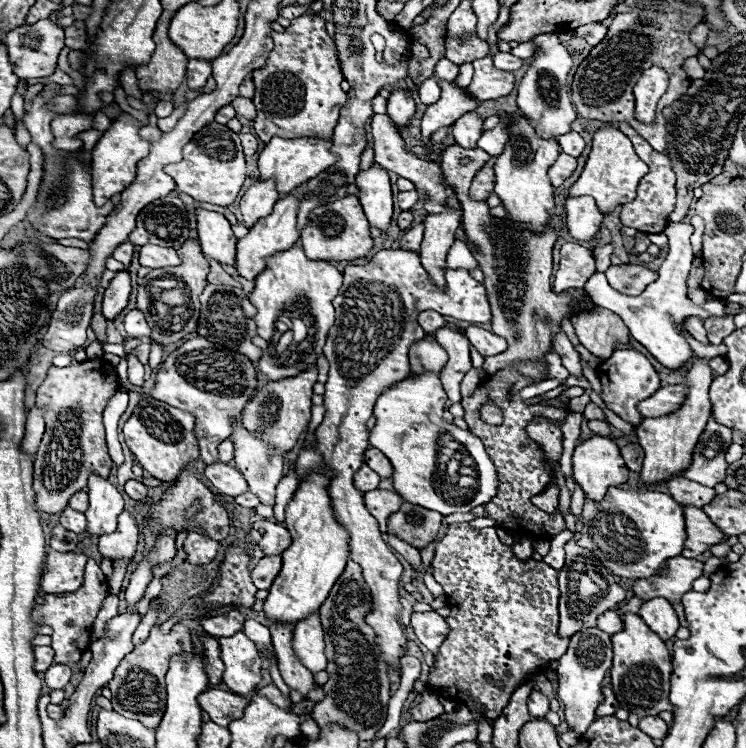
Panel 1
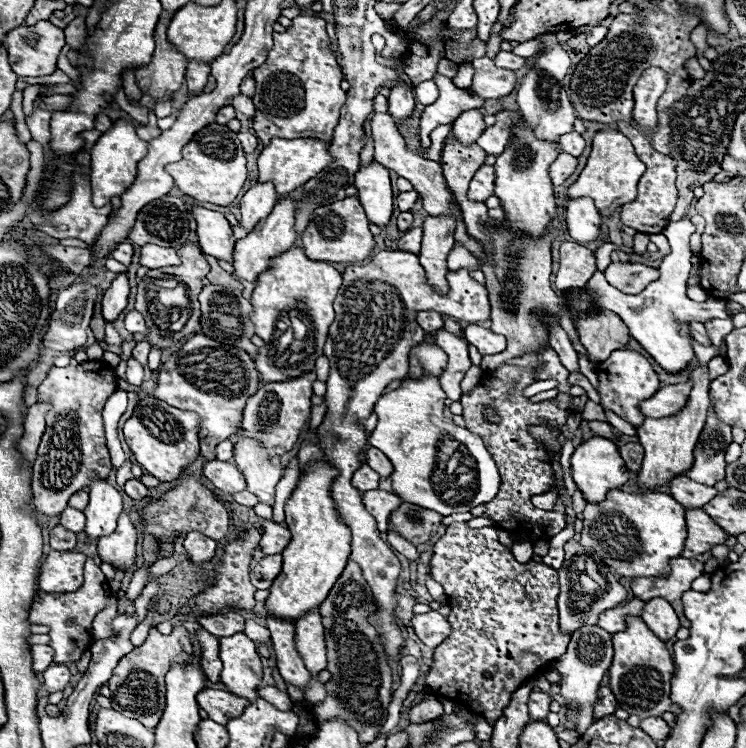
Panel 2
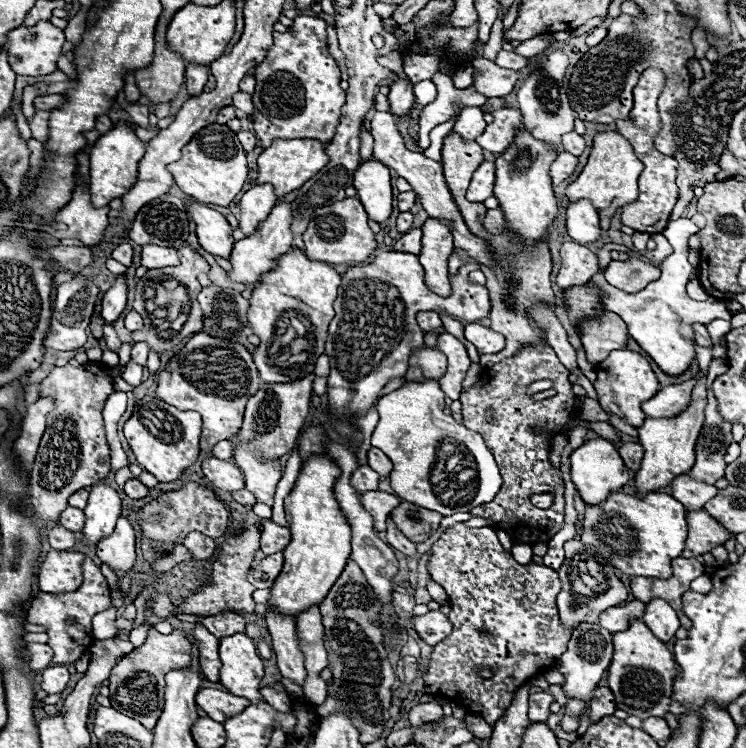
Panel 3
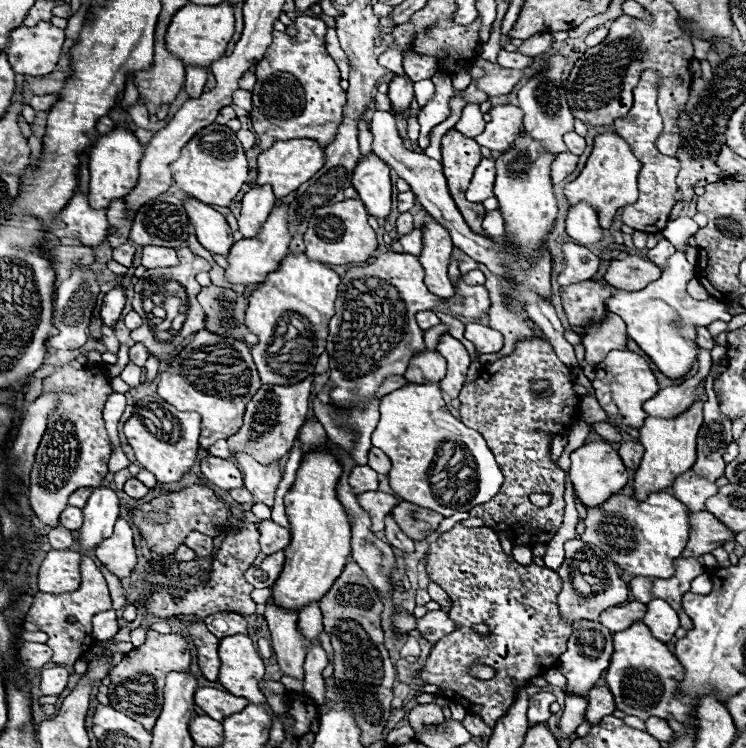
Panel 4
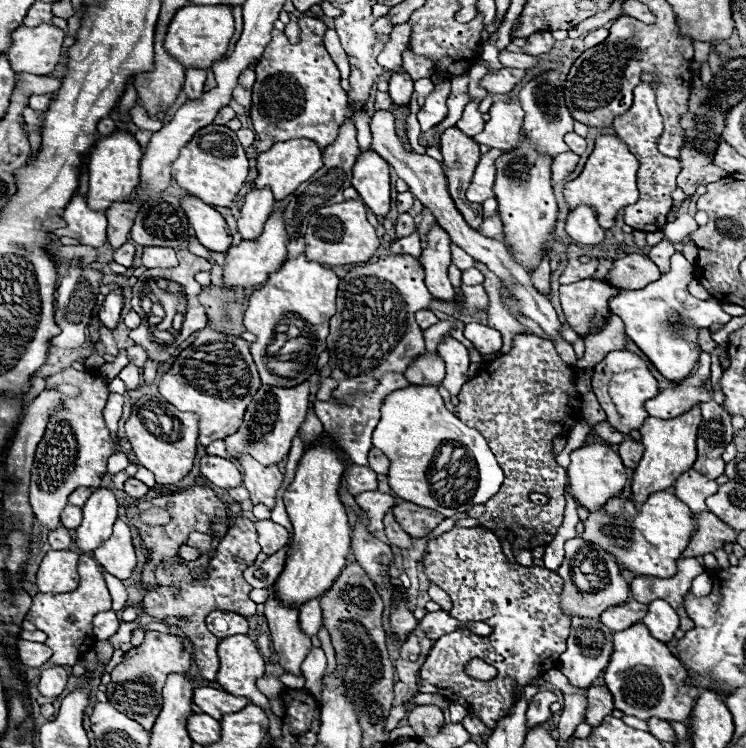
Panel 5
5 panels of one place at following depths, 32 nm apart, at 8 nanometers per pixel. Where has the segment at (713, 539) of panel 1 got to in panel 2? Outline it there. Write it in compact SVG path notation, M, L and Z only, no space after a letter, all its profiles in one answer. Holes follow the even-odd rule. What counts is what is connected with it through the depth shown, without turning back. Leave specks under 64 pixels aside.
M686 510L686 524L688 538L682 552L684 558L710 552L716 544L724 544L728 540L728 534L704 510Z

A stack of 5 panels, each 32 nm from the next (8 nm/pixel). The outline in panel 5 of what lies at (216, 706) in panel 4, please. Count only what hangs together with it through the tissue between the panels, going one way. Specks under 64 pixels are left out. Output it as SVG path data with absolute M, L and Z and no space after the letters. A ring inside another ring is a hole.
M196 688L192 696L194 704L202 708L202 712L210 714L212 718L220 720L224 714L238 712L244 706L248 706L248 700L244 696L232 696L226 690L216 690L216 688Z

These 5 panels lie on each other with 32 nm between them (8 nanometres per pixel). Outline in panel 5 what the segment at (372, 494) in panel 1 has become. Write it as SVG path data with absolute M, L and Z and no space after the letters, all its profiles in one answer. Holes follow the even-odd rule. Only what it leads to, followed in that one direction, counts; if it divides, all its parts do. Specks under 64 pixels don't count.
M372 490L372 492L362 492L362 494L356 494L356 504L366 512L368 516L368 530L370 532L376 532L376 530L382 530L384 524L382 524L382 518L386 514L388 508L394 506L394 498L390 494L384 494L384 492L378 492L378 490Z

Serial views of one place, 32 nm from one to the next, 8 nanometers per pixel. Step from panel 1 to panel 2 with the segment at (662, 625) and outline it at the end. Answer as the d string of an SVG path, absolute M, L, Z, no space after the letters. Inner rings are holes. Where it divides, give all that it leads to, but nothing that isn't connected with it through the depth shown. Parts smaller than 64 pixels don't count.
M652 598L644 604L644 612L640 616L646 626L660 638L660 640L670 640L676 630L680 628L678 616L674 612L674 608L664 600L664 598Z

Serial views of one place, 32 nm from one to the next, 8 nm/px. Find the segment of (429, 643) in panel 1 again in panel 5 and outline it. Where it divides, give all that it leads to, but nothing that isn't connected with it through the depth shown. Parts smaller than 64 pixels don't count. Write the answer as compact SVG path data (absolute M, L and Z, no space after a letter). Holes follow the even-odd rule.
M438 610L438 612L428 612L428 614L420 620L418 626L426 632L426 636L428 636L430 640L438 640L440 636L458 630L458 628L462 626L462 622L456 620L456 618L452 618L448 612Z

